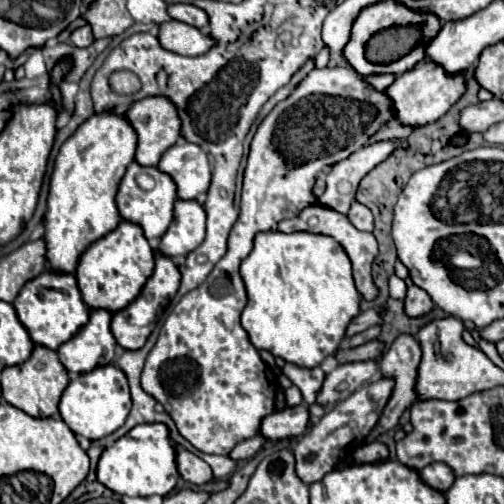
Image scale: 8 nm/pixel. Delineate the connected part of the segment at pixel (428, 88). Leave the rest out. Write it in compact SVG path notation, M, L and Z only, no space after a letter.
M426 60L426 62L420 62L418 66L414 66L414 70L408 70L402 76L398 76L396 82L390 88L386 88L386 94L394 100L396 118L402 124L410 124L410 126L418 128L418 126L426 126L426 124L438 120L442 114L446 114L450 110L450 106L454 106L458 102L458 98L464 94L464 90L466 90L464 74L448 74L440 64Z

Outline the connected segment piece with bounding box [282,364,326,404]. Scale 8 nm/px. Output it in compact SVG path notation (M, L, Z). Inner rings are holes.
M286 364L282 368L282 374L286 374L292 380L292 384L300 388L306 404L316 402L316 394L320 392L322 382L326 378L326 374L324 374L324 370L320 366L308 370L308 368L300 368L300 366L294 366L294 364Z

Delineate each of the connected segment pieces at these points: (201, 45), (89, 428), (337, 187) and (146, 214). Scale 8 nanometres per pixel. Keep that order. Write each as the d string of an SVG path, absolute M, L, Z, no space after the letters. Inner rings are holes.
M178 20L162 24L158 40L166 50L182 56L200 56L206 54L212 46L216 46L216 40L210 34L204 34L202 30Z
M100 366L88 374L82 374L78 382L70 382L60 400L60 416L76 436L88 440L100 440L118 430L130 412L130 392L126 376L116 366Z
M380 140L380 142L364 146L362 150L350 154L350 158L338 162L328 172L326 192L318 198L318 202L340 214L346 214L350 210L350 204L354 200L360 180L398 148L408 148L408 142L406 140Z
M132 162L128 166L128 170L126 170L126 174L124 174L122 182L120 182L120 190L116 194L116 204L118 204L120 216L124 220L128 220L128 222L138 224L144 230L144 236L146 236L146 240L150 242L152 248L158 246L160 236L168 230L168 226L172 222L172 206L174 206L174 200L176 200L174 182L170 182L170 178L166 178L166 174L162 174L158 168L154 168L154 166L144 168L144 166L138 166L136 162ZM142 172L148 174L148 176L152 176L156 180L154 190L142 190L142 188L138 188L136 176L142 174Z

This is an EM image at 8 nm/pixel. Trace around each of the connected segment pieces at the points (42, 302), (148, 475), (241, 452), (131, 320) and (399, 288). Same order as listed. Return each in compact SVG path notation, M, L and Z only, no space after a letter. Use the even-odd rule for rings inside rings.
M48 270L42 272L38 278L26 282L26 286L20 290L18 298L14 300L14 308L16 308L20 322L30 332L32 340L50 350L58 350L60 344L64 344L72 336L76 336L78 330L90 318L90 308L82 302L76 278L70 274L56 274L56 272L48 272Z
M138 424L126 436L114 442L114 446L106 448L98 462L98 480L120 496L166 496L174 490L180 472L176 466L176 448L170 440L170 432L166 424Z
M262 434L254 436L254 438L248 438L246 442L240 442L240 444L230 452L230 458L234 458L234 460L248 460L248 458L252 458L266 442L268 442L268 440L266 440Z
M158 254L154 272L148 278L144 290L138 294L138 298L130 306L126 306L124 310L112 314L112 334L114 334L116 342L122 348L126 348L126 350L140 350L146 344L150 332L156 328L156 322L158 322L160 314L164 312L168 302L178 292L178 286L180 286L180 272L178 272L178 268L172 264L172 260L168 256Z
M396 274L390 276L390 298L398 298L398 300L406 298L406 282L400 280Z

